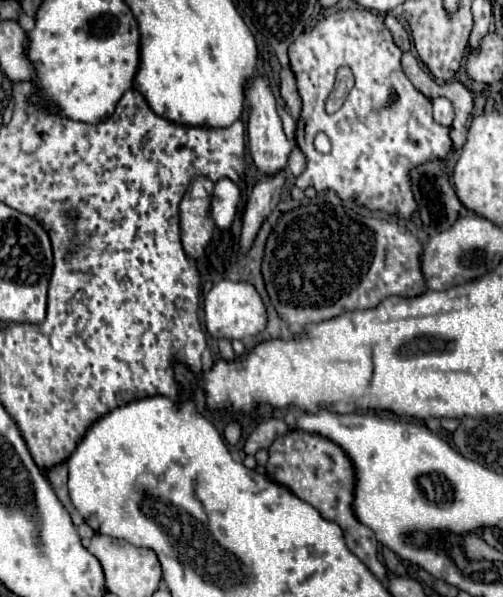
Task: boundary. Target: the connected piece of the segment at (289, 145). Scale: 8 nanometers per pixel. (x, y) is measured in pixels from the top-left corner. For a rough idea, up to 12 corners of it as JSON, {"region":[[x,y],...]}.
{"region":[[266,78],[250,100],[248,150],[264,176],[288,168],[296,142],[282,130]]}

